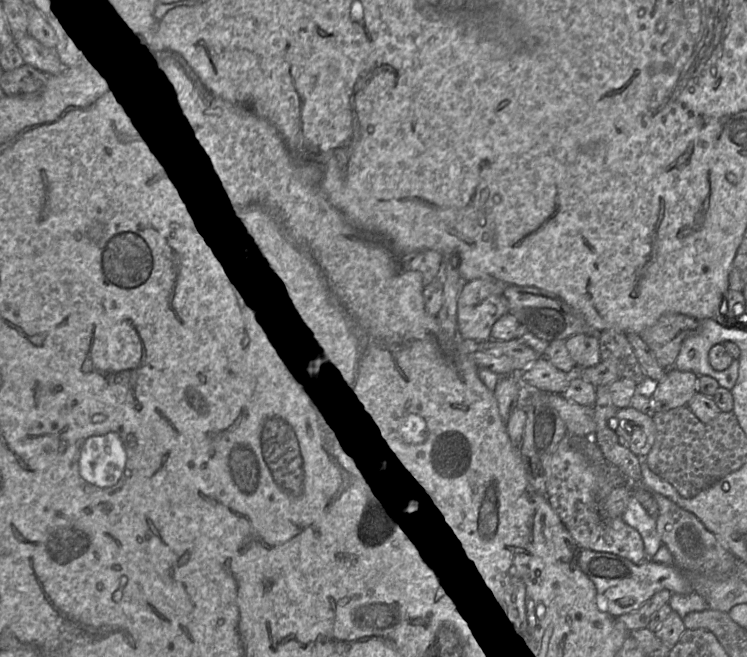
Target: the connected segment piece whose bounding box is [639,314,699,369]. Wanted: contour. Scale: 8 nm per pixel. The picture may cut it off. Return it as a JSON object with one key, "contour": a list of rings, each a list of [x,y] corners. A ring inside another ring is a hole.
{"contour":[[[664,314],[639,335],[653,351],[658,364],[669,369],[674,366],[684,339],[697,330],[698,322],[683,314]]]}

